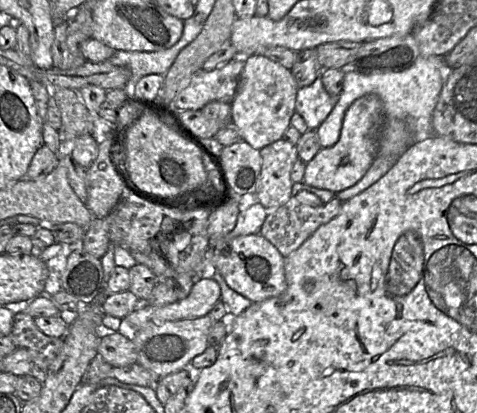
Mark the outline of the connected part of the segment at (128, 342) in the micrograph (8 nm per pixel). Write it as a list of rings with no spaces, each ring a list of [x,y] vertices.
[[[118,331],[100,338],[98,354],[113,367],[137,363],[133,340]]]

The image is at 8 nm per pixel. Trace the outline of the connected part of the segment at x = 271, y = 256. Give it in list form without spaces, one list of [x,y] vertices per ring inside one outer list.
[[[261,234],[210,237],[206,259],[222,275],[228,286],[253,303],[281,295],[287,288],[285,257]]]

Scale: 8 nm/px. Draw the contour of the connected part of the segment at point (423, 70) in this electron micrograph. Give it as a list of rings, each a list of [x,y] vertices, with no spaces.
[[[436,55],[419,56],[409,69],[401,72],[364,75],[345,70],[343,89],[338,101],[316,130],[321,147],[328,148],[337,143],[347,109],[355,100],[366,94],[375,94],[382,100],[385,118],[400,119],[408,124],[411,129],[412,143],[434,136],[432,117],[445,81],[446,71],[448,67],[445,56]]]

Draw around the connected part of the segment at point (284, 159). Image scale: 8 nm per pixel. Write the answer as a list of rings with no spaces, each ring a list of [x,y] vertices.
[[[282,139],[263,147],[259,152],[262,165],[256,197],[269,214],[292,197],[291,171],[299,157],[296,145]]]

